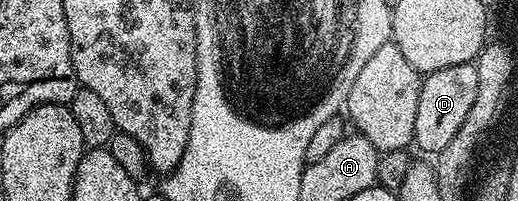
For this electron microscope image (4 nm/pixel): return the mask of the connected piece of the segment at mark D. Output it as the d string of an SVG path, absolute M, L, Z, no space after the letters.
M473 62L451 64L451 68L439 68L424 75L419 88L419 104L415 107L415 132L413 142L429 156L435 156L459 132L467 112L471 112L471 103L475 101L475 92L479 92L479 72Z

